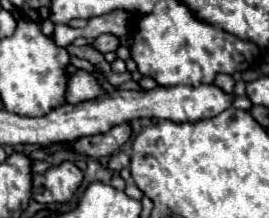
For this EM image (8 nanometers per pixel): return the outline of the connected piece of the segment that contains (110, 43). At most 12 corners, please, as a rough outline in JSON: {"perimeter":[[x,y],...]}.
{"perimeter":[[100,35],[90,45],[98,53],[116,51],[118,37]]}

